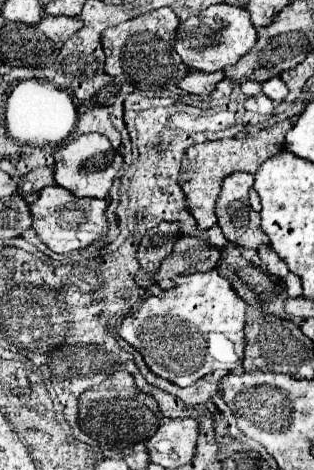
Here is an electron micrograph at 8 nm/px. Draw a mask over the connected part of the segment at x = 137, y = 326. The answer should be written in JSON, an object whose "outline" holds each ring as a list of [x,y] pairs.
{"outline":[[[215,269],[209,273],[193,273],[193,275],[183,275],[175,279],[177,287],[165,291],[161,297],[149,297],[141,305],[141,309],[133,315],[129,315],[121,329],[119,335],[131,343],[143,357],[149,369],[163,377],[173,381],[179,387],[193,385],[197,379],[205,377],[207,373],[213,373],[217,369],[233,371],[245,353],[245,307],[247,303],[237,297],[233,287],[225,277],[221,277]]]}

